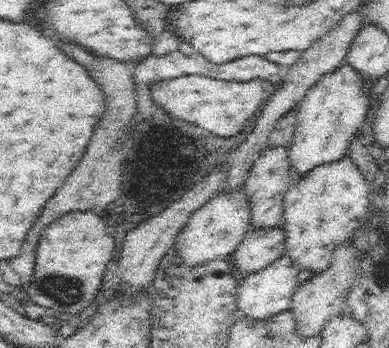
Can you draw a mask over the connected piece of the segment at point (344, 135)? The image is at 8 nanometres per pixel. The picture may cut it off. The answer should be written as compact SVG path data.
M347 59L342 67L320 77L299 103L298 125L289 149L290 161L296 175L310 171L312 167L340 159L355 140L358 129L362 127L366 114L370 111L370 93L366 91L366 81L362 74L352 67Z

